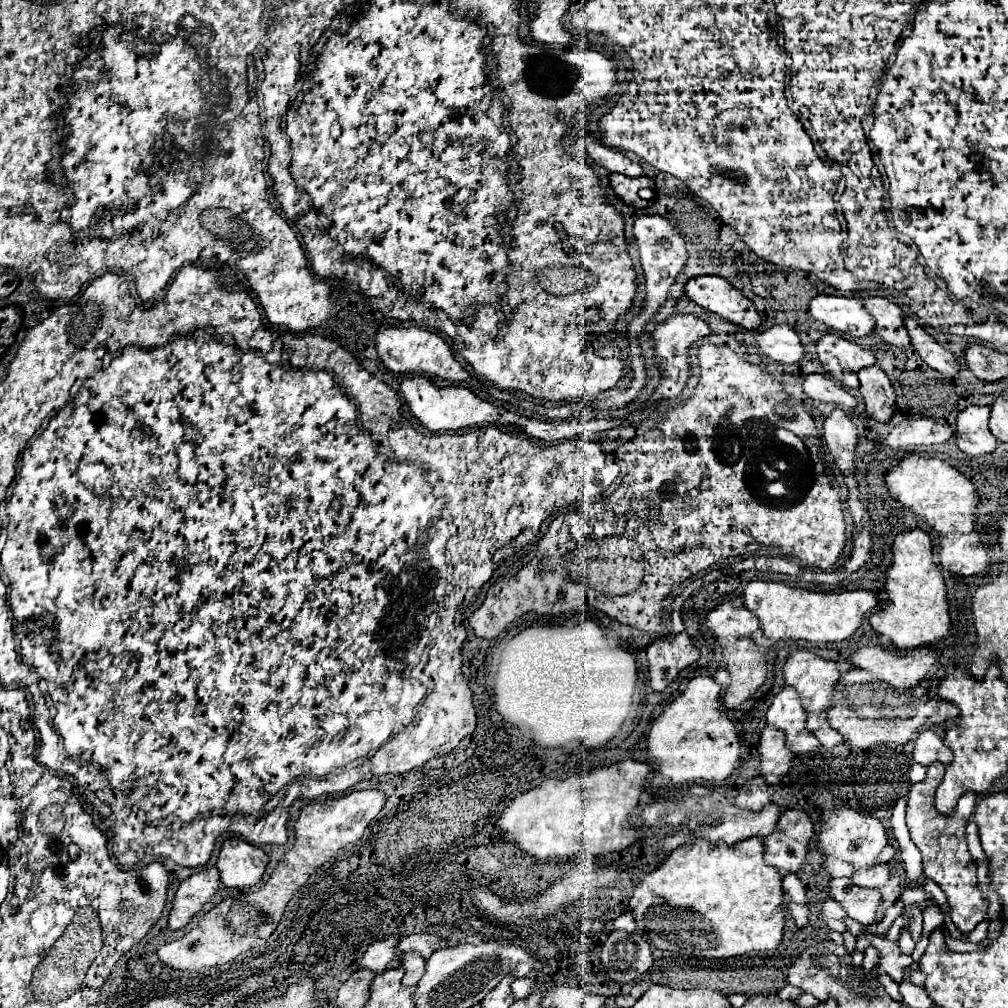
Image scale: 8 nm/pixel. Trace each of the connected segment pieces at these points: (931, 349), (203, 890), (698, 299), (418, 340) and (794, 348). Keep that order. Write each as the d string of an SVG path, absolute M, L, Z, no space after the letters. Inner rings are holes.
M905 318L905 330L911 338L911 348L925 360L929 368L941 372L941 376L945 376L947 380L957 376L959 362L955 360L955 356L947 352L939 342L935 342L913 318Z
M205 868L185 878L175 892L167 926L173 930L183 928L203 908L203 904L217 892L219 886L221 882L219 882L217 868Z
M695 276L685 282L685 294L697 306L715 312L727 322L739 324L745 330L757 330L761 318L751 300L735 286L719 276Z
M377 326L375 330L375 348L385 364L387 370L399 372L399 374L425 374L425 376L437 376L449 382L465 382L469 374L463 370L463 366L455 360L451 348L433 332L421 330L421 328L395 328L395 326Z
M777 324L767 330L755 332L753 338L755 338L761 354L765 354L771 360L783 362L783 364L799 362L805 354L797 332L787 324Z

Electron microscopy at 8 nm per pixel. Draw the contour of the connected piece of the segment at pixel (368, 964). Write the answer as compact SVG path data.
M387 938L381 942L375 942L367 948L367 952L363 954L363 958L359 960L359 970L371 970L375 974L381 974L389 968L397 968L399 960L397 960L397 938Z

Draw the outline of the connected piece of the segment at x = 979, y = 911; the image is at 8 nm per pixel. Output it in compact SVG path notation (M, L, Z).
M929 764L927 776L923 782L913 784L907 796L907 828L911 832L911 840L923 854L923 878L933 878L943 892L947 894L951 906L951 920L963 932L971 932L981 920L987 916L987 900L977 888L975 862L967 852L965 842L965 820L973 814L975 794L965 792L951 814L941 814L935 808L935 790L943 780L943 764Z

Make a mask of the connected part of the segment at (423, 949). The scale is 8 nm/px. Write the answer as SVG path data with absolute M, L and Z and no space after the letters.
M412 934L405 936L403 940L399 942L397 950L405 953L417 951L424 958L429 958L433 952L440 948L441 941L442 938L439 938L435 934Z

